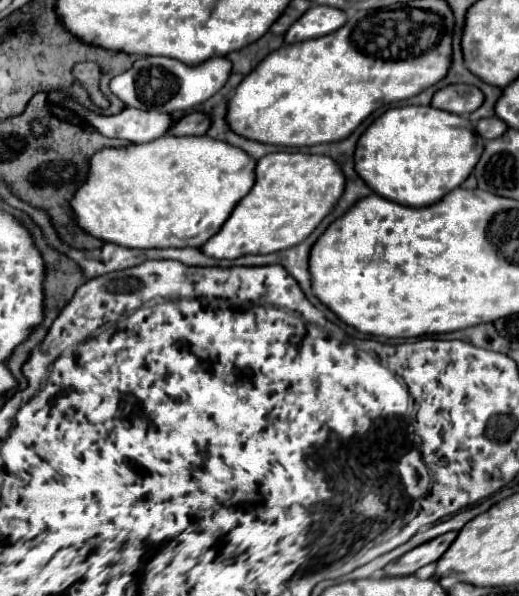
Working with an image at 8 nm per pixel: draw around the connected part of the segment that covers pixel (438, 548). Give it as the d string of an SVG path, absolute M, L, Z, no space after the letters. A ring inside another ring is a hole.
M449 531L445 535L439 535L419 547L415 547L413 551L405 553L403 557L399 557L397 561L391 561L389 565L385 565L385 575L387 577L405 577L405 575L413 575L417 569L421 569L423 565L429 565L433 561L437 561L447 549L449 545L455 541L457 531Z

